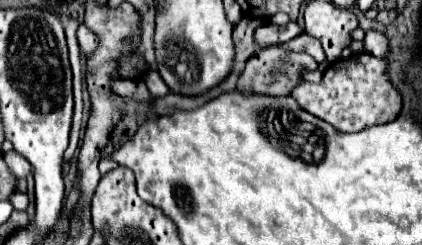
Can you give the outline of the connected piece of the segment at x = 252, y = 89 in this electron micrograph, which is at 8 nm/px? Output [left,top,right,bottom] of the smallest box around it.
[236,46,318,96]

